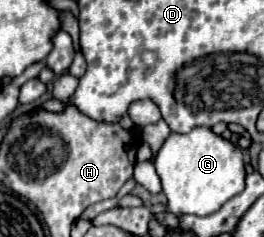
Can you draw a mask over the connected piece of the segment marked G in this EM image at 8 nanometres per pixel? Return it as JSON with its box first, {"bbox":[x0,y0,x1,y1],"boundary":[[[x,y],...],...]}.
{"bbox":[156,127,246,215],"boundary":[[[194,127],[190,133],[172,133],[156,155],[156,173],[174,215],[212,215],[244,187],[246,171],[238,145],[214,135],[210,127]]]}

